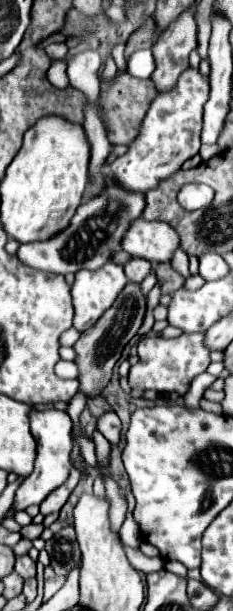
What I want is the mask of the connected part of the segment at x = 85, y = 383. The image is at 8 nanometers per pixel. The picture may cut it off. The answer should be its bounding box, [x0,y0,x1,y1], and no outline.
[74,283,146,397]

